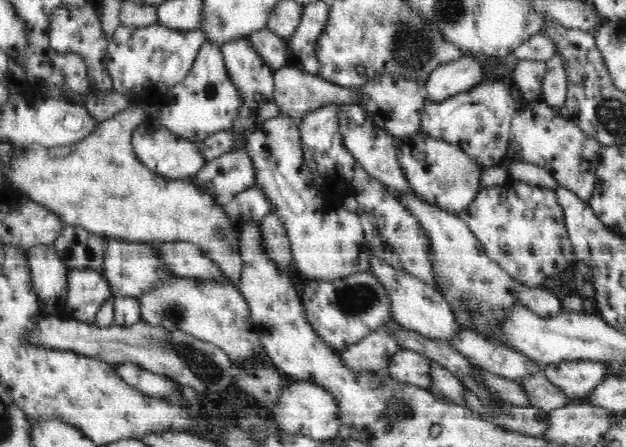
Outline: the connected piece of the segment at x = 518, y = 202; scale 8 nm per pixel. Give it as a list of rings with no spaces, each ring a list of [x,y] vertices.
[[[509,177],[504,185],[494,186],[491,188],[481,188],[478,195],[475,197],[475,200],[469,205],[469,208],[457,212],[456,214],[468,225],[471,232],[475,235],[475,237],[477,237],[477,240],[485,246],[485,251],[488,253],[488,256],[492,258],[493,261],[496,261],[501,268],[509,273],[509,275],[513,276],[515,280],[520,281],[527,287],[543,288],[547,284],[548,280],[562,278],[567,271],[572,271],[572,268],[576,267],[578,259],[576,257],[576,252],[573,250],[572,242],[570,241],[566,229],[564,210],[561,208],[561,205],[554,193],[545,188],[541,188],[541,186],[531,186],[517,182],[517,180]]]

